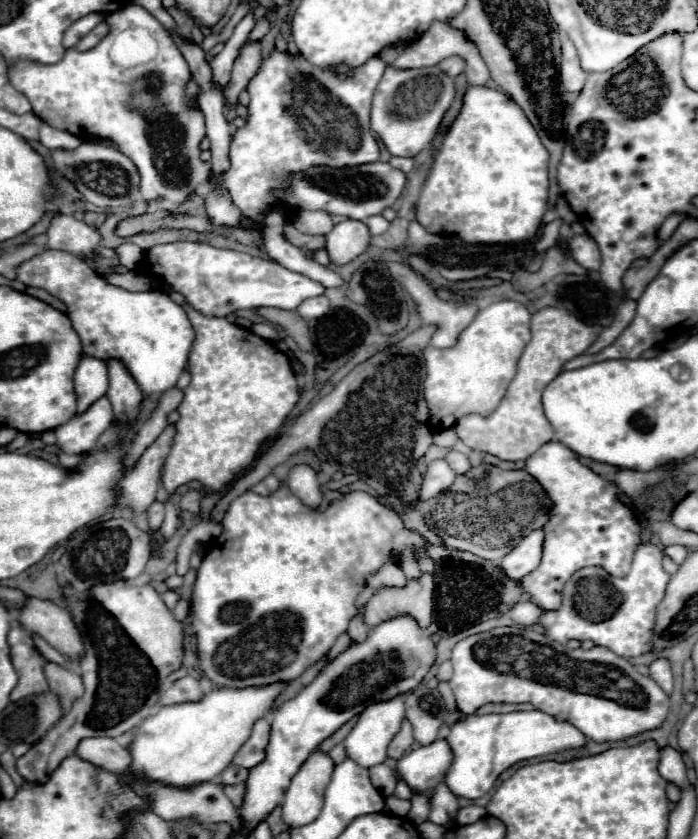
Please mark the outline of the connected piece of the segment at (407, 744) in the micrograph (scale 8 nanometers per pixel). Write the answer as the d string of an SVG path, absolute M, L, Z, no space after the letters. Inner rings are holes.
M408 721L402 723L398 735L394 735L394 739L390 741L390 747L388 747L388 757L390 759L398 759L402 757L402 753L406 753L408 749L412 749L412 743L414 743L414 737L412 737L412 727Z

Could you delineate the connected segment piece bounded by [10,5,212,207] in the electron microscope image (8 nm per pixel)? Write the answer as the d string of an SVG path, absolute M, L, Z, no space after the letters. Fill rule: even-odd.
M130 5L108 13L104 21L110 31L94 49L84 53L68 49L62 61L52 65L14 63L14 67L10 67L10 81L32 103L32 111L50 127L68 131L82 141L108 139L118 147L118 151L128 155L140 171L140 191L144 201L164 201L166 205L178 207L200 191L212 169L208 161L200 159L200 141L206 133L202 111L198 107L194 107L194 111L186 107L186 79L190 79L188 63L172 35L146 9ZM146 75L160 81L156 91L148 91ZM52 113L56 115L56 121L48 121L48 115Z

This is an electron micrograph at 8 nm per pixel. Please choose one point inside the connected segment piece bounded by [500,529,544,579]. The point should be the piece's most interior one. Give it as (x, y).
(521, 560)

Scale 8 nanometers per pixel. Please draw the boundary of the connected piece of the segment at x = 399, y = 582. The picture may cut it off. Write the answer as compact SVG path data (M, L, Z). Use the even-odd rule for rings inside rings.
M384 563L376 573L368 575L366 585L372 589L380 589L380 587L404 587L406 585L406 577L402 573L402 569L398 567L398 563Z

